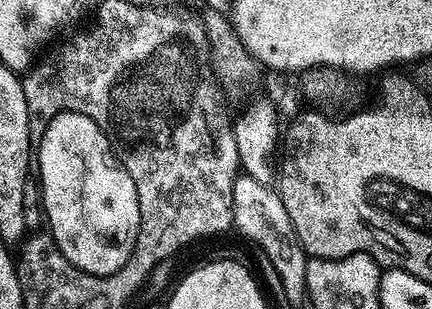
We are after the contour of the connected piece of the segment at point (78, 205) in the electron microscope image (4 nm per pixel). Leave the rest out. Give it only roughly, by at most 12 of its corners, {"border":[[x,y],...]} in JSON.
{"border":[[56,114],[36,149],[63,256],[108,276],[132,255],[133,178],[90,117]]}

